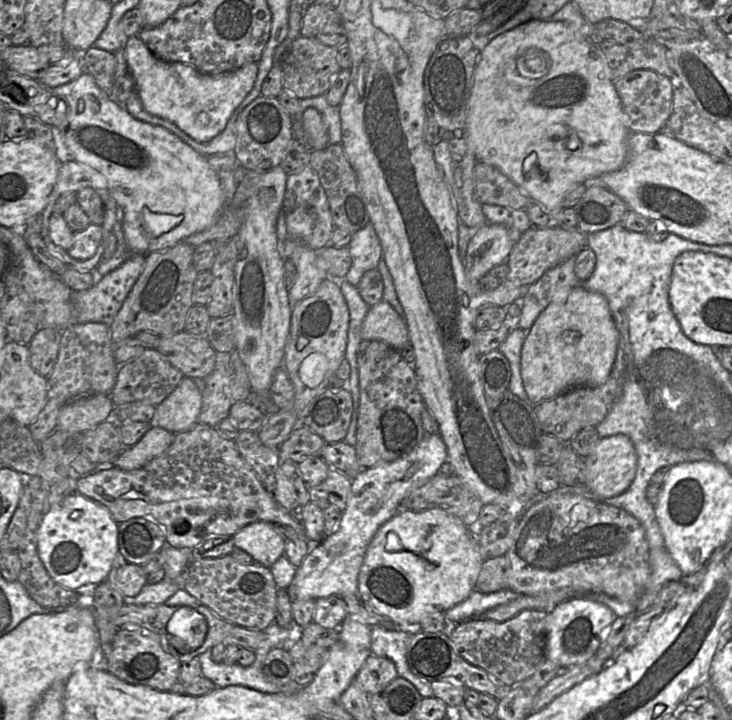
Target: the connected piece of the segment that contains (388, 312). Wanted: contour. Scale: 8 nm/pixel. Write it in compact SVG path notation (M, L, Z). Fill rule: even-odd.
M384 300L370 307L362 324L361 339L382 341L398 351L410 344L406 322Z

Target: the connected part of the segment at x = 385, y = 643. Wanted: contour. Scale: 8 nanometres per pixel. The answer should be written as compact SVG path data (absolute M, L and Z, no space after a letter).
M374 625L371 627L371 653L391 660L398 676L411 682L423 698L434 697L431 683L417 677L409 668L407 646L410 636L407 631Z

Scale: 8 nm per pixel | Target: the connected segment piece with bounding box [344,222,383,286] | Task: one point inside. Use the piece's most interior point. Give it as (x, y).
(365, 248)

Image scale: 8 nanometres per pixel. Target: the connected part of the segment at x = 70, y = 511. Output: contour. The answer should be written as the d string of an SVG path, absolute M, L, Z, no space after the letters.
M72 493L53 504L43 517L37 533L38 555L51 578L67 589L99 584L108 577L119 552L118 528L119 523L106 506Z

